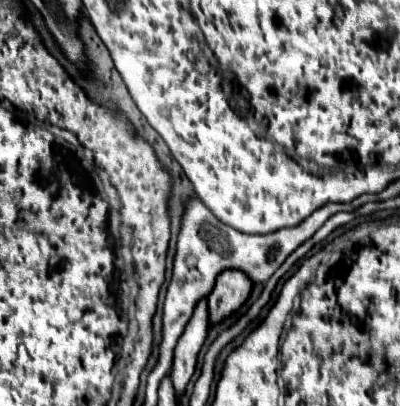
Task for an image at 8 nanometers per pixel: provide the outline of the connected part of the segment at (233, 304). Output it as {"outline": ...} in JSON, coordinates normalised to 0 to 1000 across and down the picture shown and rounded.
{"outline":[[[570,665],[545,680],[530,724],[520,729],[520,793],[525,803],[550,798],[580,768],[590,768],[625,729],[630,695],[610,670]]]}

